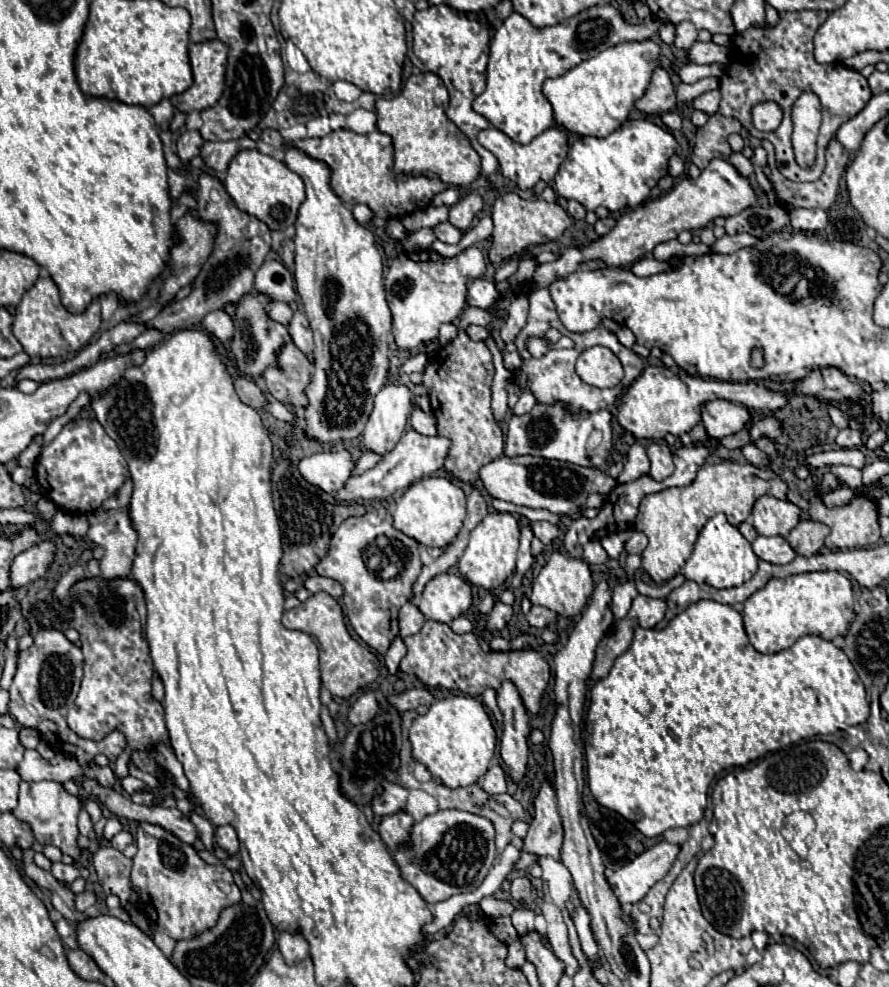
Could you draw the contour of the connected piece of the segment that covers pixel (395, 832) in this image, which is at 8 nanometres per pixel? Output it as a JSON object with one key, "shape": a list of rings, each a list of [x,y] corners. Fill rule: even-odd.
{"shape":[[[400,810],[398,814],[382,818],[378,832],[380,832],[380,836],[386,842],[390,852],[394,852],[400,844],[408,842],[408,830],[412,824],[414,824],[414,820],[406,810]]]}

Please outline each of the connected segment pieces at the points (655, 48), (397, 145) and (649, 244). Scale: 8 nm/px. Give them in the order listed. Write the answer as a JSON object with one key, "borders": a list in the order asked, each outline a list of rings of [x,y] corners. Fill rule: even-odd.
{"borders":[[[[652,40],[622,42],[578,64],[564,76],[546,80],[542,92],[552,104],[556,124],[566,132],[574,132],[580,136],[610,136],[614,130],[622,126],[622,122],[634,108],[634,102],[644,94],[652,70],[658,64],[658,54],[660,46]]],[[[432,72],[412,74],[396,98],[376,100],[378,130],[392,138],[396,174],[434,174],[442,182],[458,188],[470,186],[478,176],[480,156],[472,150],[468,138],[456,128],[456,124],[446,118],[446,106],[448,90]]],[[[716,158],[702,170],[702,174],[696,180],[682,178],[664,196],[650,200],[642,206],[636,206],[634,210],[626,210],[618,218],[616,226],[606,236],[602,236],[586,246],[570,246],[562,254],[558,254],[558,258],[554,262],[540,264],[536,268],[536,272],[532,274],[532,278],[528,280],[530,292],[548,286],[556,278],[564,278],[564,276],[576,272],[578,266],[588,260],[602,260],[606,266],[630,266],[636,260],[650,254],[658,244],[674,240],[680,230],[700,230],[718,216],[724,216],[724,218],[736,216],[742,210],[746,210],[754,200],[756,200],[756,196],[754,196],[750,182],[744,176],[740,176],[730,162]],[[728,176],[734,176],[734,184],[728,180]],[[690,202],[694,202],[692,210],[690,210]]]]}

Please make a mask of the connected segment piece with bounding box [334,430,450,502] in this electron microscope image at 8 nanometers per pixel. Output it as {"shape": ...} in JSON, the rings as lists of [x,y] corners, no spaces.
{"shape":[[[408,430],[404,432],[404,436],[400,438],[398,446],[386,454],[374,468],[366,470],[360,476],[352,476],[336,494],[336,502],[366,502],[366,500],[384,500],[388,496],[392,496],[394,492],[410,486],[412,482],[434,474],[436,470],[440,470],[444,466],[444,456],[450,448],[450,442],[446,438],[440,436],[422,436],[416,430]]]}

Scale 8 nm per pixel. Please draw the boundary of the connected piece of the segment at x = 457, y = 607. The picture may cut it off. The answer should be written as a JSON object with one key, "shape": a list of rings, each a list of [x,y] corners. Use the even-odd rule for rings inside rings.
{"shape":[[[456,574],[434,576],[416,606],[428,620],[450,624],[454,618],[462,616],[472,604],[472,592],[464,578]]]}

